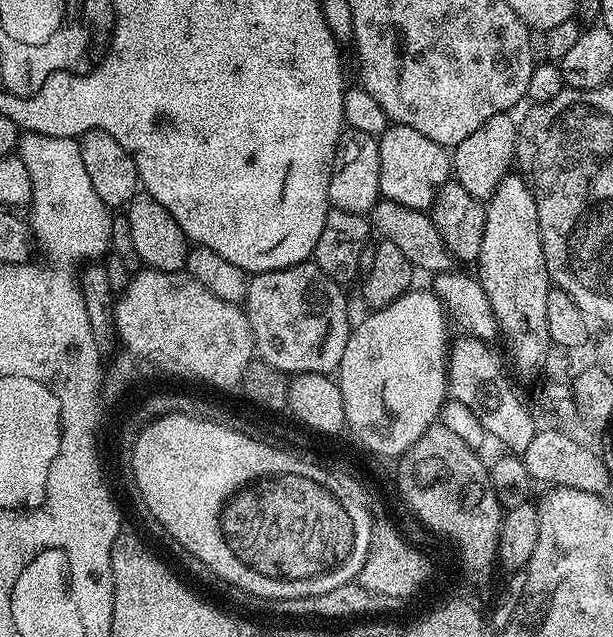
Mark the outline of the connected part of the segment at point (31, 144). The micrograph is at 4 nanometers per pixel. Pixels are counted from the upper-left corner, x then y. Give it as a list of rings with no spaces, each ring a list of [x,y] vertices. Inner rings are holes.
[[[32,131],[21,136],[16,151],[32,177],[34,198],[28,219],[41,244],[43,241],[50,250],[81,261],[105,256],[111,250],[112,211],[100,201],[84,170],[78,139],[48,137]]]

